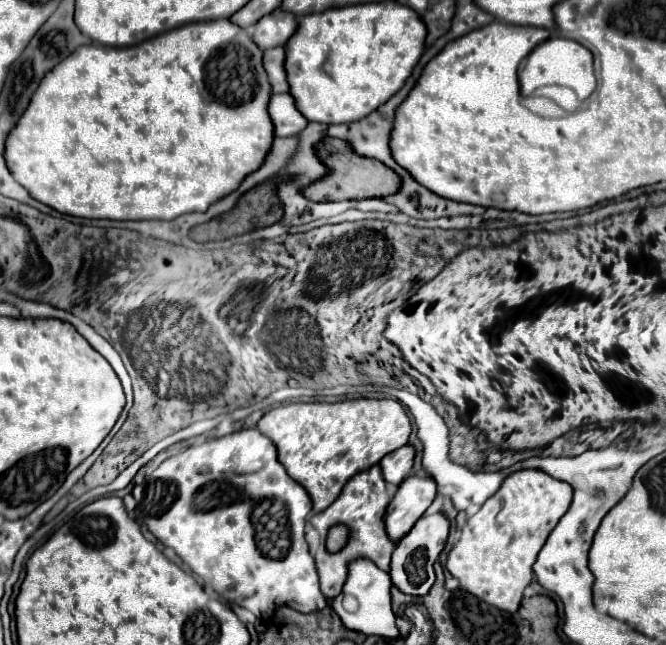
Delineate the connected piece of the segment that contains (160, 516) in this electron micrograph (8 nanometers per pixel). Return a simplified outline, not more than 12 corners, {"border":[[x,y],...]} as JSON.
{"border":[[257,429],[133,487],[137,517],[257,617],[327,607],[307,491]]}

